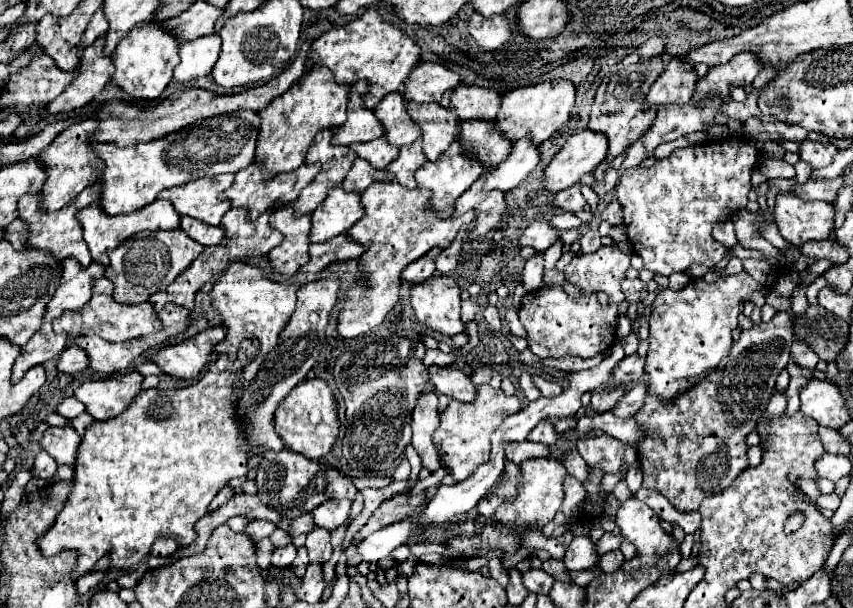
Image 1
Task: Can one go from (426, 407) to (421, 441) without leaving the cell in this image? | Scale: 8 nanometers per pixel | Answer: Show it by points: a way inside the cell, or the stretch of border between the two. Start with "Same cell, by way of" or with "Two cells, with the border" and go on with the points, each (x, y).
Same cell, by way of (422, 424)

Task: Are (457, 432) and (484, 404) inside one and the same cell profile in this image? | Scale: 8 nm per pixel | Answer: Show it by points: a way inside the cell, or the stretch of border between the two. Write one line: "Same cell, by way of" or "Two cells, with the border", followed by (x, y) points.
Same cell, by way of (473, 419)

